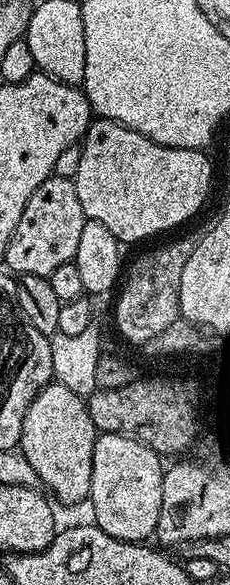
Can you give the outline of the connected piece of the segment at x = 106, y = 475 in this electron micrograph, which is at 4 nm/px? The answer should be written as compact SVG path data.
M102 433L92 451L92 487L88 505L94 508L93 524L112 535L112 539L149 542L157 534L160 519L162 461L158 452L134 437Z

